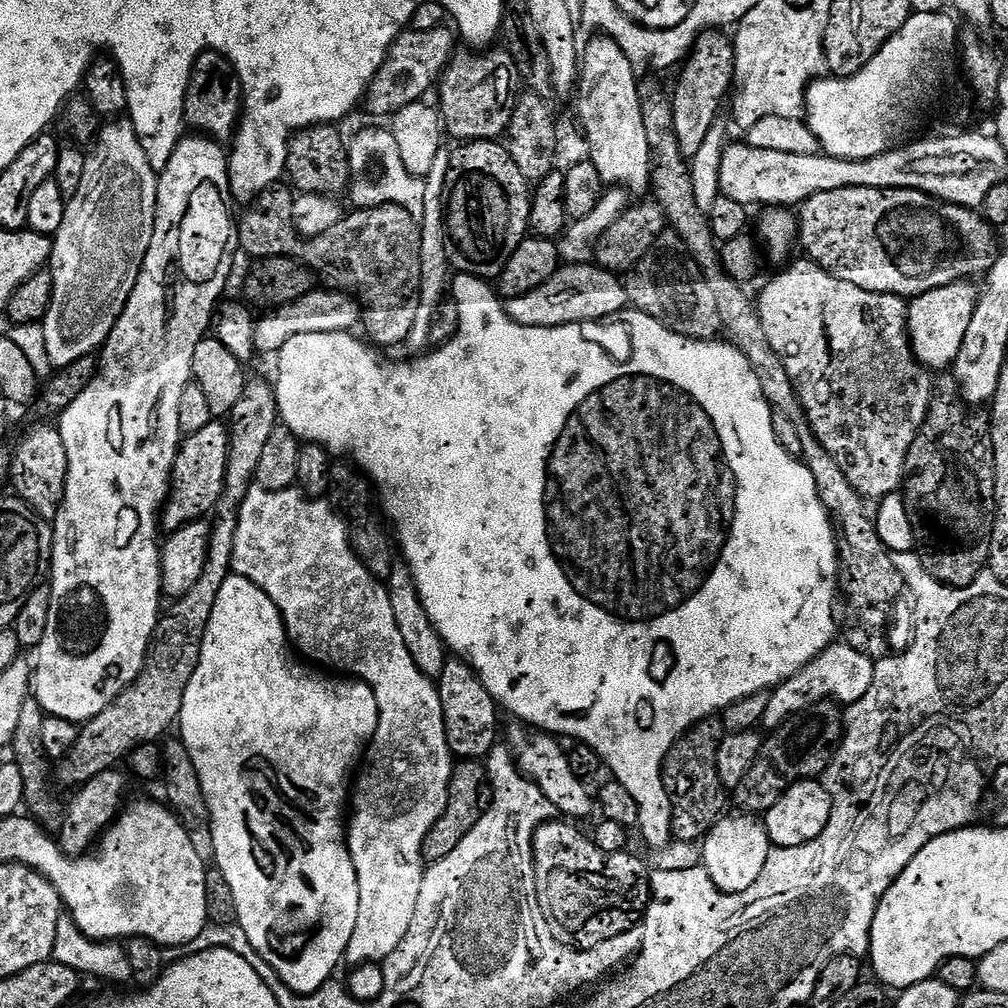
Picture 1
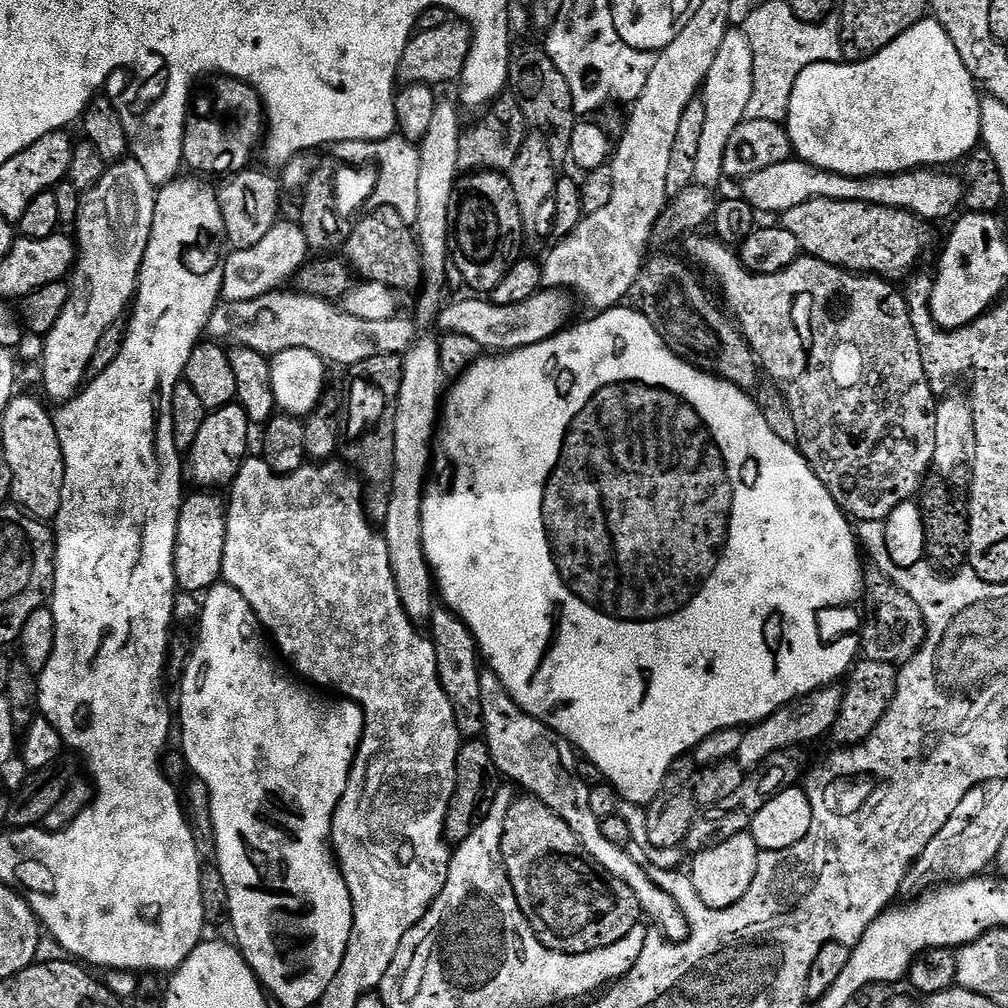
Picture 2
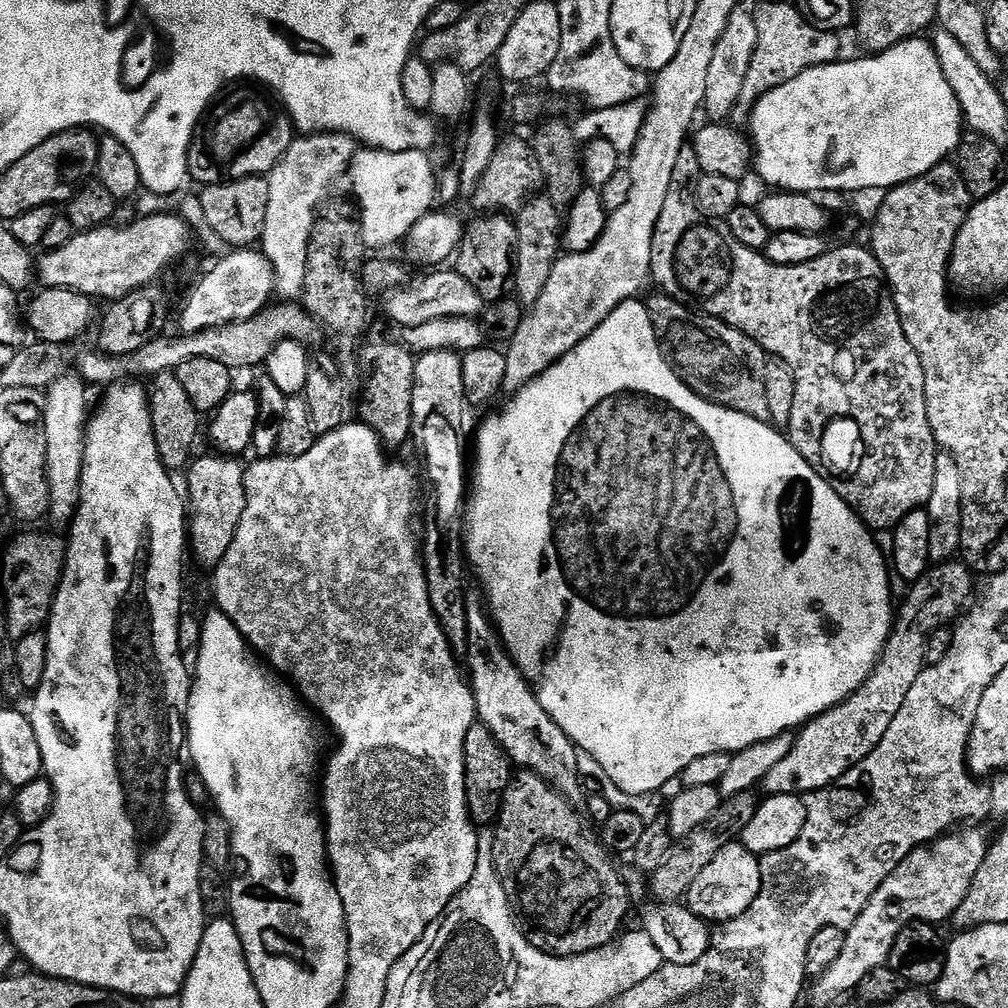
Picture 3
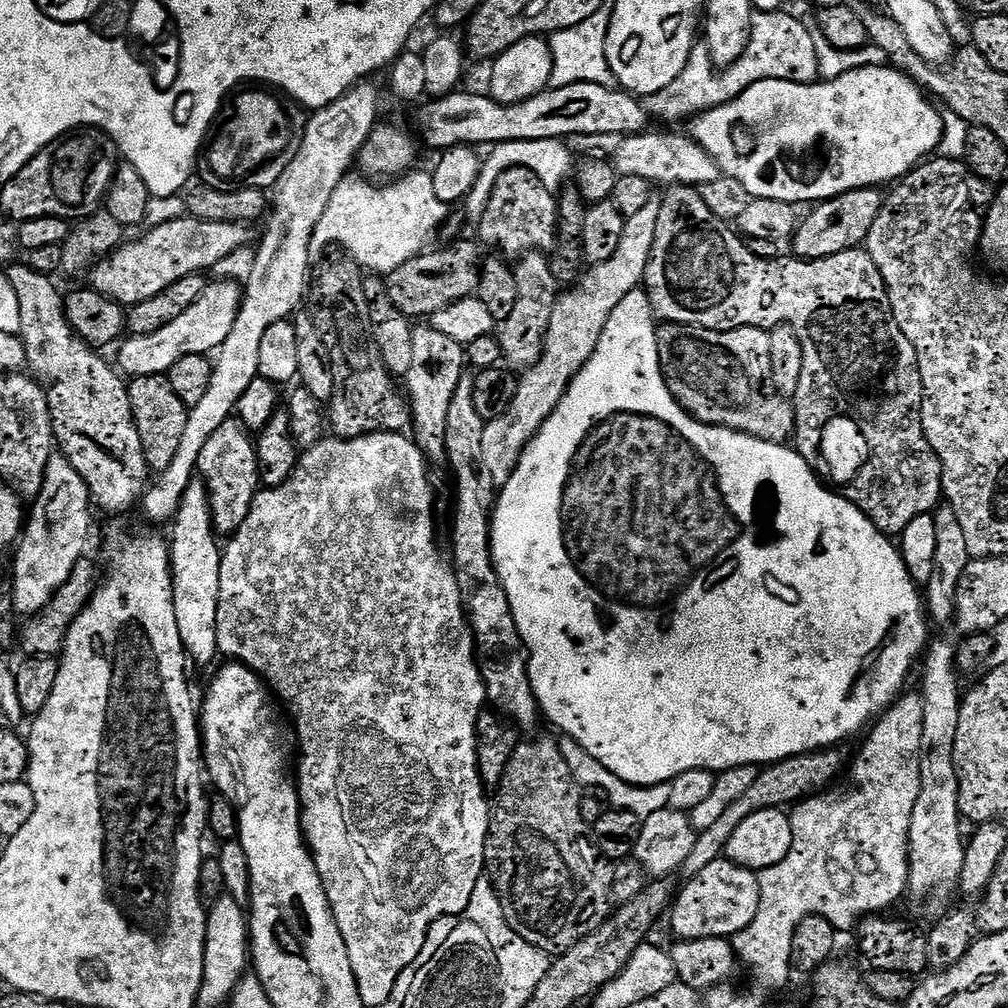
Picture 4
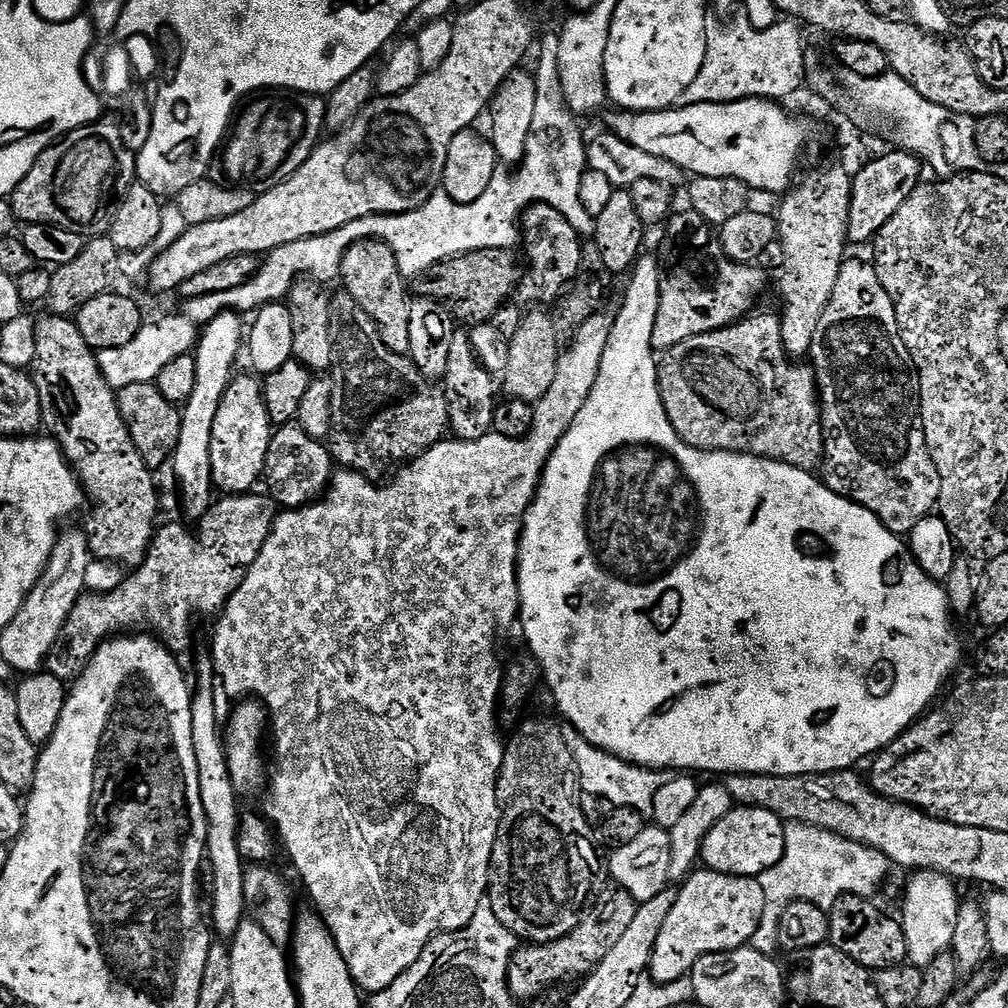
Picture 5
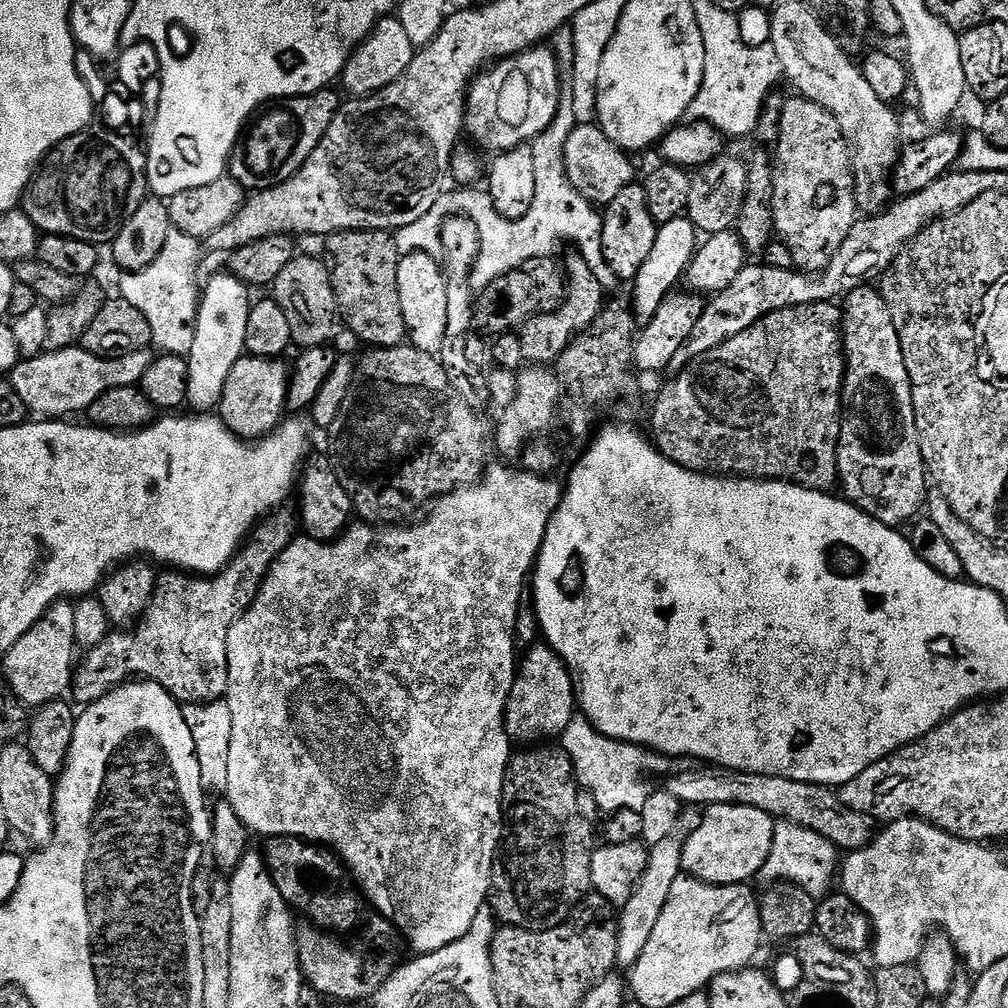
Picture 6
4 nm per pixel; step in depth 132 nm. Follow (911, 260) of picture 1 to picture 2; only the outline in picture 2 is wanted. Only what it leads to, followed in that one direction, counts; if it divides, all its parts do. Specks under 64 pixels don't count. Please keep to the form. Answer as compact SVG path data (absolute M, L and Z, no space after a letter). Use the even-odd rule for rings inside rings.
M807 200L802 206L794 206L794 210L782 213L782 226L798 238L801 253L847 268L849 272L883 276L893 282L913 271L911 268L919 262L920 255L932 240L929 221L906 210L866 202Z

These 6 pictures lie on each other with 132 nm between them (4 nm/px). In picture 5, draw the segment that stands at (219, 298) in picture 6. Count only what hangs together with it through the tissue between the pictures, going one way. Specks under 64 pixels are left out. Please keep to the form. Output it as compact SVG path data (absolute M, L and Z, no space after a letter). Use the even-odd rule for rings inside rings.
M224 311L203 325L194 349L198 379L194 382L194 394L182 405L182 434L178 434L176 453L171 458L170 469L176 475L176 484L180 487L180 504L193 522L204 519L204 515L214 503L214 485L210 466L210 434L214 434L214 417L218 415L218 406L222 394L226 394L228 384L237 371L236 359L241 359L242 345L246 340L246 324L234 311Z

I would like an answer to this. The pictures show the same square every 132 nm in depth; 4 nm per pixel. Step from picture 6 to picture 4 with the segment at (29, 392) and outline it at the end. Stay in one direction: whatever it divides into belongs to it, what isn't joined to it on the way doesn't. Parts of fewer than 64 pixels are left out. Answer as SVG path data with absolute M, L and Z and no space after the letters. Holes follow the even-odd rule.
M217 279L209 283L202 298L198 298L198 302L194 302L186 314L174 318L170 326L162 326L162 330L149 336L131 336L125 339L119 345L119 371L128 378L163 376L170 370L170 366L174 366L174 362L178 362L178 358L186 358L190 354L202 356L215 353L233 329L234 320L239 316L241 299L242 290L237 281Z

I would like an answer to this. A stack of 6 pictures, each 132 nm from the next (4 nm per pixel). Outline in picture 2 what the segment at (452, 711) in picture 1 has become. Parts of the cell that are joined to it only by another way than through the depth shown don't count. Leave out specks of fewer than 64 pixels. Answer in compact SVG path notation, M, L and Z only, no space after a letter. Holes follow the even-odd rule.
M438 606L426 625L427 635L432 641L438 662L438 676L442 688L446 690L446 698L450 698L450 706L454 710L454 722L458 726L461 737L480 738L484 734L482 718L482 660L478 655L476 639L472 631L446 606Z

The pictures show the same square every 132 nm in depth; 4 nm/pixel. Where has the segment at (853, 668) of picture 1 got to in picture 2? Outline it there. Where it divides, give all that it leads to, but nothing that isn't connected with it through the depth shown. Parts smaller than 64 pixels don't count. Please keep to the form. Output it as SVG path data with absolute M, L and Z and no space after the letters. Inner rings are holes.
M829 686L819 688L801 700L795 700L785 708L780 708L770 718L751 725L744 732L742 746L738 746L738 754L734 757L737 764L745 770L751 770L770 758L775 752L786 752L799 749L799 744L808 744L811 740L820 740L831 733L836 726L836 719L840 716L840 707L844 701L844 693L839 687Z

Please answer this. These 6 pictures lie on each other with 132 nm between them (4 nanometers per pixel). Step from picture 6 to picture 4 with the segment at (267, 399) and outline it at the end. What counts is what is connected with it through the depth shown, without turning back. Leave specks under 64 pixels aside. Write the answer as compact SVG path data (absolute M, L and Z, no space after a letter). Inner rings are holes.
M235 418L222 422L222 426L218 426L214 435L206 441L202 454L198 454L196 471L208 488L212 525L221 537L231 538L242 522L246 522L256 493L262 488L256 444L248 429Z

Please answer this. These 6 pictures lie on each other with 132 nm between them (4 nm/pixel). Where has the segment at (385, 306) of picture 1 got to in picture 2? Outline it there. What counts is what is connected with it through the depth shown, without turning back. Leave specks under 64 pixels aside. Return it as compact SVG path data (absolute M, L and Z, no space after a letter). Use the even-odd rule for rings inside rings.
M376 210L372 213L373 216L365 220L355 221L349 240L342 247L347 263L359 275L361 272L365 281L384 283L395 290L417 289L424 278L424 267L420 261L420 243L416 240L413 225L407 224L395 211Z

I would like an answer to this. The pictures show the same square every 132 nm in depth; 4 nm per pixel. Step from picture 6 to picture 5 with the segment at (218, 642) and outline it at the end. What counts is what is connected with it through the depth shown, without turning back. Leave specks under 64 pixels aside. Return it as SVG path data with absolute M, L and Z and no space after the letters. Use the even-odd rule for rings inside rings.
M228 494L223 498L217 499L213 503L212 508L204 515L204 519L199 521L200 540L196 536L191 536L186 529L180 524L168 524L157 527L152 544L148 548L148 556L142 561L135 570L125 578L113 592L105 592L103 594L85 594L80 597L78 603L74 606L74 610L70 610L70 618L66 618L66 626L62 626L62 634L58 634L58 642L54 642L54 646L50 650L46 661L46 670L50 674L54 674L54 678L65 682L74 682L86 670L86 666L90 662L90 658L105 640L115 637L117 634L151 634L173 654L181 654L192 644L192 623L195 622L196 616L212 616L224 611L224 603L227 602L229 596L234 594L234 590L238 590L238 586L242 586L242 578L246 578L246 574L250 570L250 566L254 566L254 560L258 558L258 554L262 554L262 548L266 546L266 540L270 538L270 530L274 526L278 515L278 505L268 494L256 496L257 494Z

